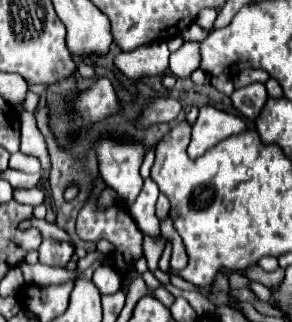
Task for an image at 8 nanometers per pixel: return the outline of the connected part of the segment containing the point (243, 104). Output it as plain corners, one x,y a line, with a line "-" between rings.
248,84
248,86
236,88
230,98
238,112
254,120
254,116
258,116
258,112
262,110
262,104
266,102
266,88
264,84

